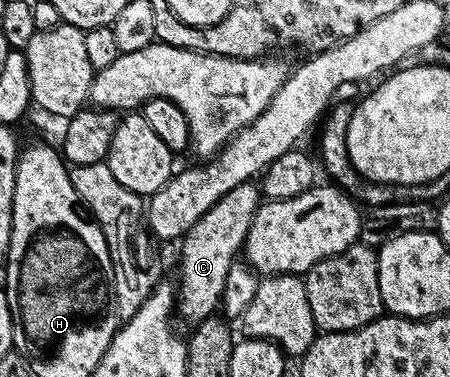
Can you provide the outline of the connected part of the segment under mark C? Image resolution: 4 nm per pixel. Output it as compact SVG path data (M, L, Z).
M244 181L220 197L182 237L179 243L179 283L175 297L179 317L181 315L189 323L196 323L216 312L223 295L223 283L227 283L227 271L231 271L242 252L258 204L258 186L253 181Z

